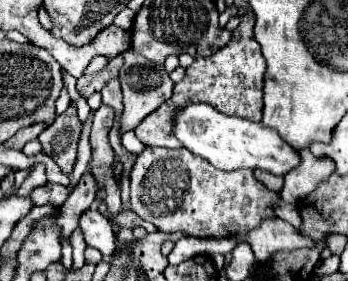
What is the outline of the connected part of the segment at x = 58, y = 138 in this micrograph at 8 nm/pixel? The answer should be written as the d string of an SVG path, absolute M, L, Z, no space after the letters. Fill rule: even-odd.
M72 104L64 114L56 116L56 120L38 136L44 152L60 166L60 170L66 176L72 174L74 170L80 132L82 132L82 122L78 120L76 106Z

